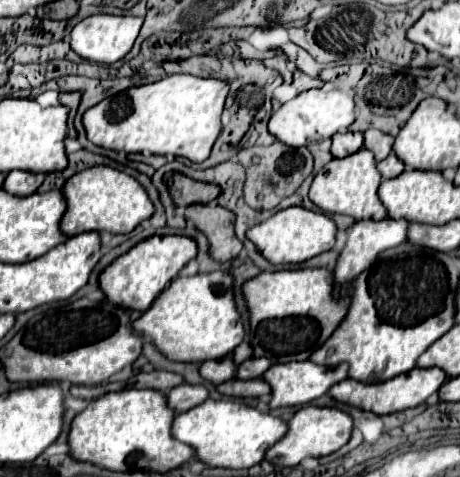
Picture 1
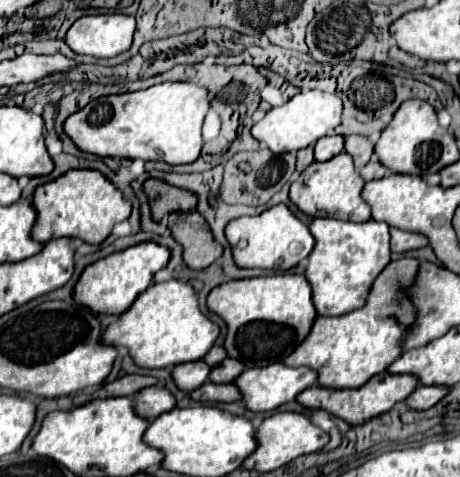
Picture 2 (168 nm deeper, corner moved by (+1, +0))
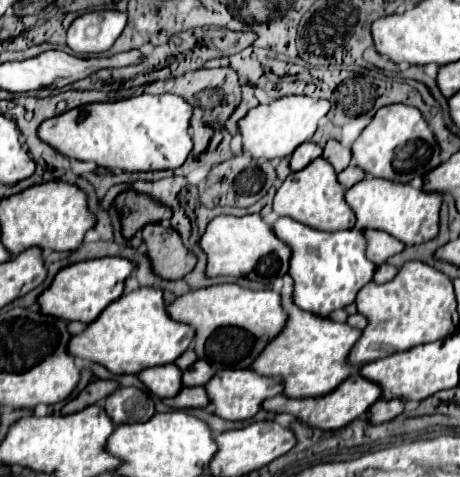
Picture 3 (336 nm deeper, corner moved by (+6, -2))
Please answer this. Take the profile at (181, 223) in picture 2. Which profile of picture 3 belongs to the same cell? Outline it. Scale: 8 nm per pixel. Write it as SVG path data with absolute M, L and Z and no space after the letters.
M148 224L142 230L148 254L158 276L166 280L180 280L194 270L198 258L184 244L180 234L168 224Z

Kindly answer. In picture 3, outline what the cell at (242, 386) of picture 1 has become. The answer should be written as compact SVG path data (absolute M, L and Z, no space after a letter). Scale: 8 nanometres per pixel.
M184 388L176 398L172 398L174 408L204 408L210 404L210 398L204 388Z

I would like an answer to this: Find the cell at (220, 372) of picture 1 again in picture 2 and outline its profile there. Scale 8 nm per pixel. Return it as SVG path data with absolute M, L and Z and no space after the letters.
M195 360L195 362L185 362L185 364L177 364L171 370L173 382L179 390L183 392L193 392L195 388L199 388L203 382L207 382L209 378L209 370L211 366L207 366L203 360Z

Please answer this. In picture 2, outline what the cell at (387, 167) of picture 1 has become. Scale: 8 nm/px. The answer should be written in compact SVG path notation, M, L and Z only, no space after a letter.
M373 156L373 158L359 170L359 174L361 174L361 178L363 178L365 182L375 180L375 178L383 178L387 172L389 172L389 170L387 170L385 166L381 166L381 162L377 162L375 156Z

